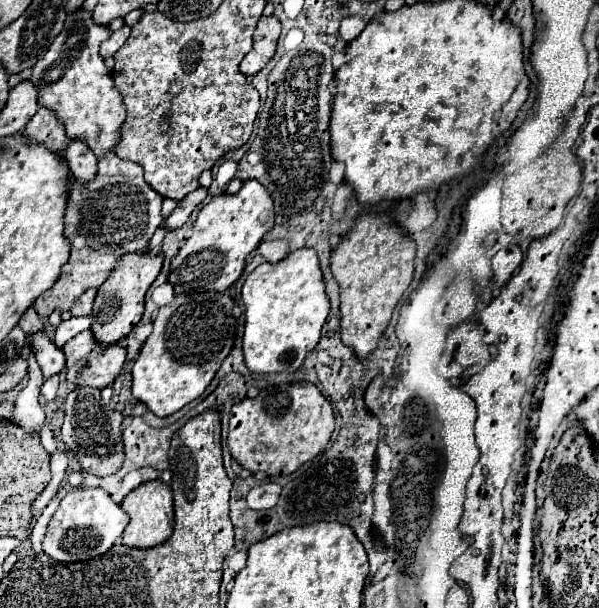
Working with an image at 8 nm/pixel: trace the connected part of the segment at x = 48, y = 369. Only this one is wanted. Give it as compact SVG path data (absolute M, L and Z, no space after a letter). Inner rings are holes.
M37 333L31 337L33 347L37 351L37 363L41 367L43 379L49 379L51 375L59 375L65 369L65 355L59 351L47 337L47 333Z

